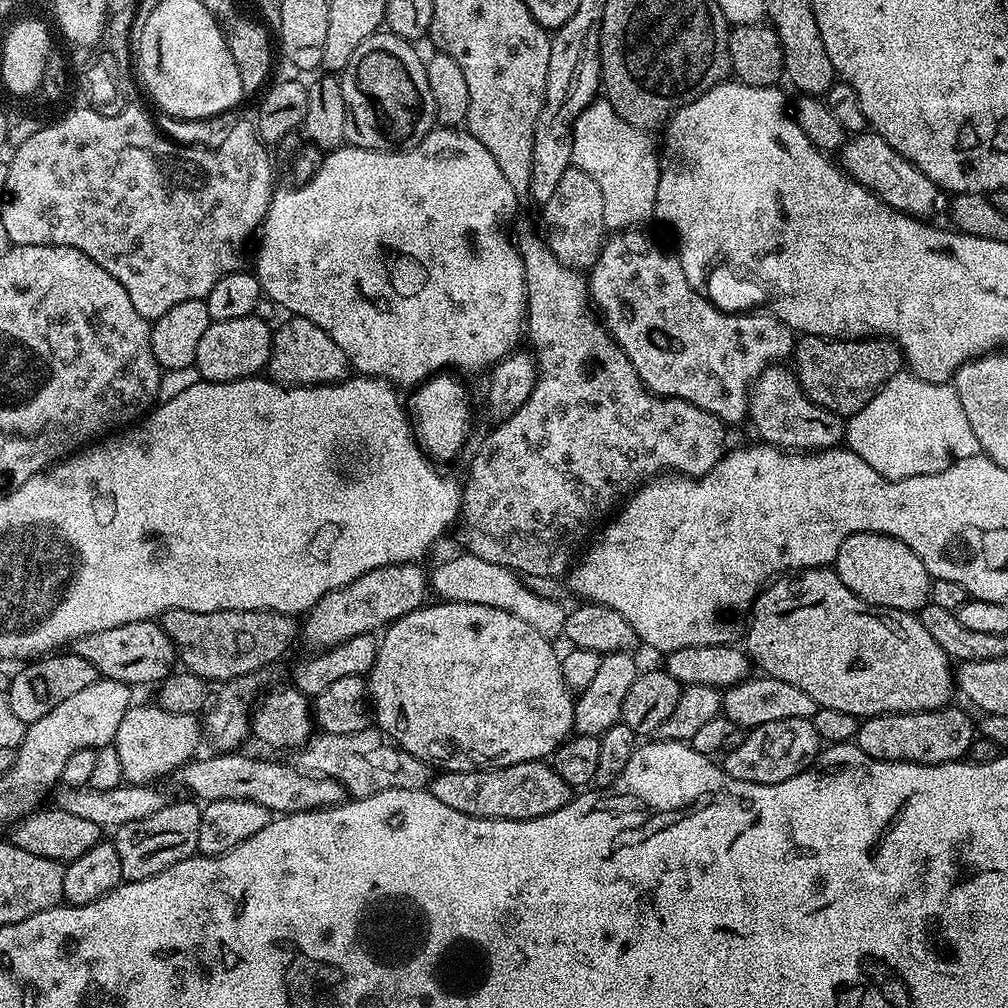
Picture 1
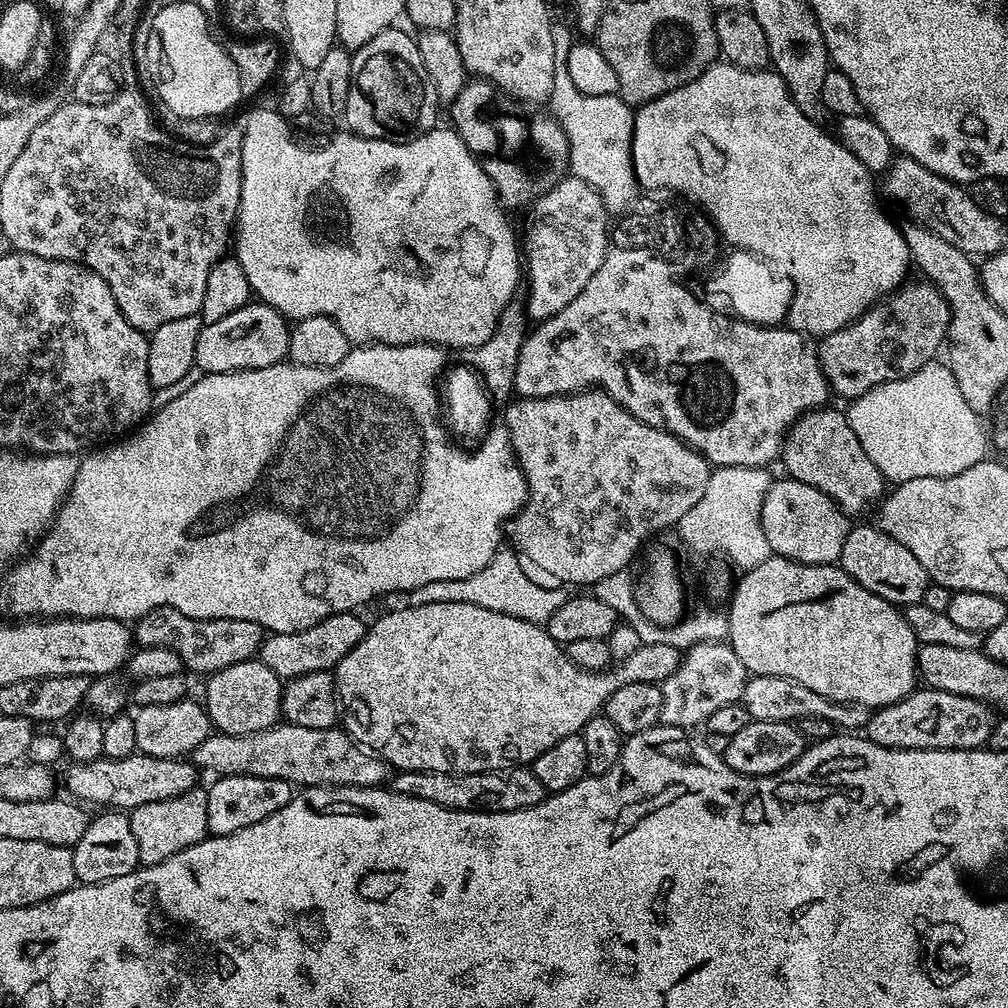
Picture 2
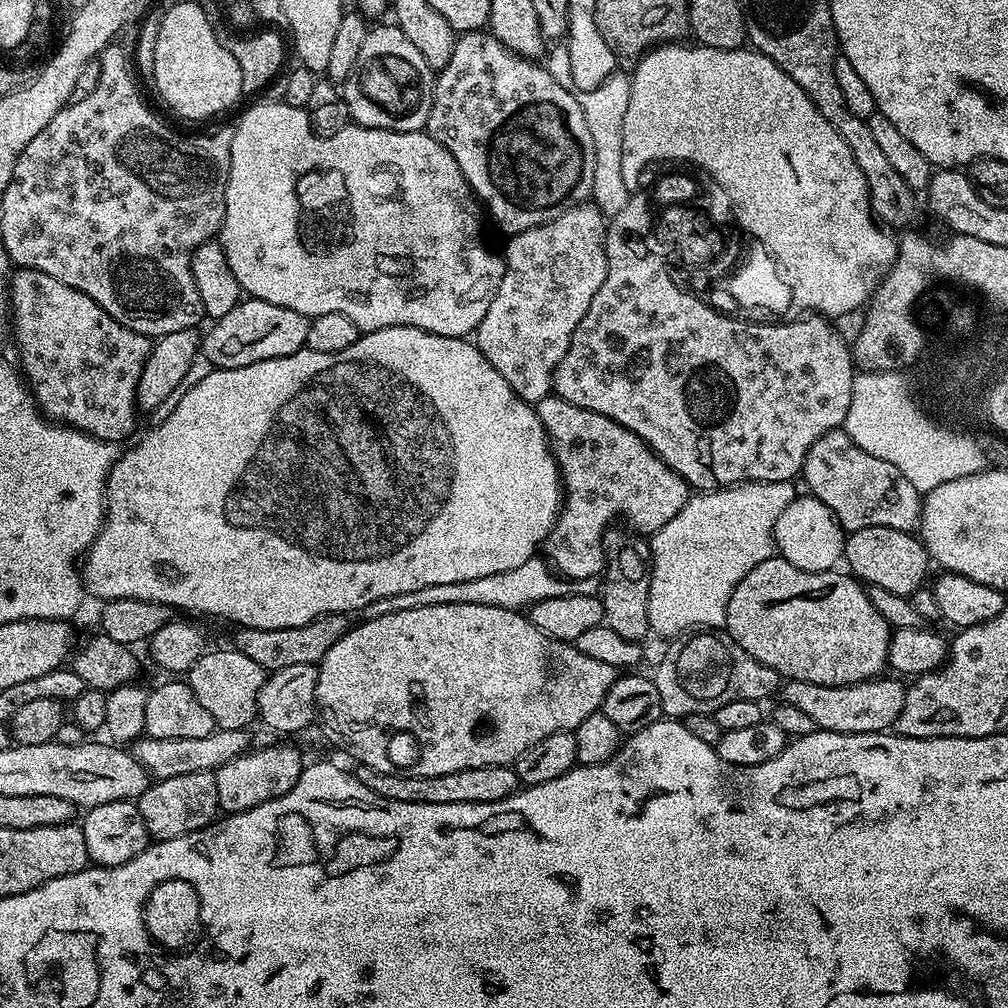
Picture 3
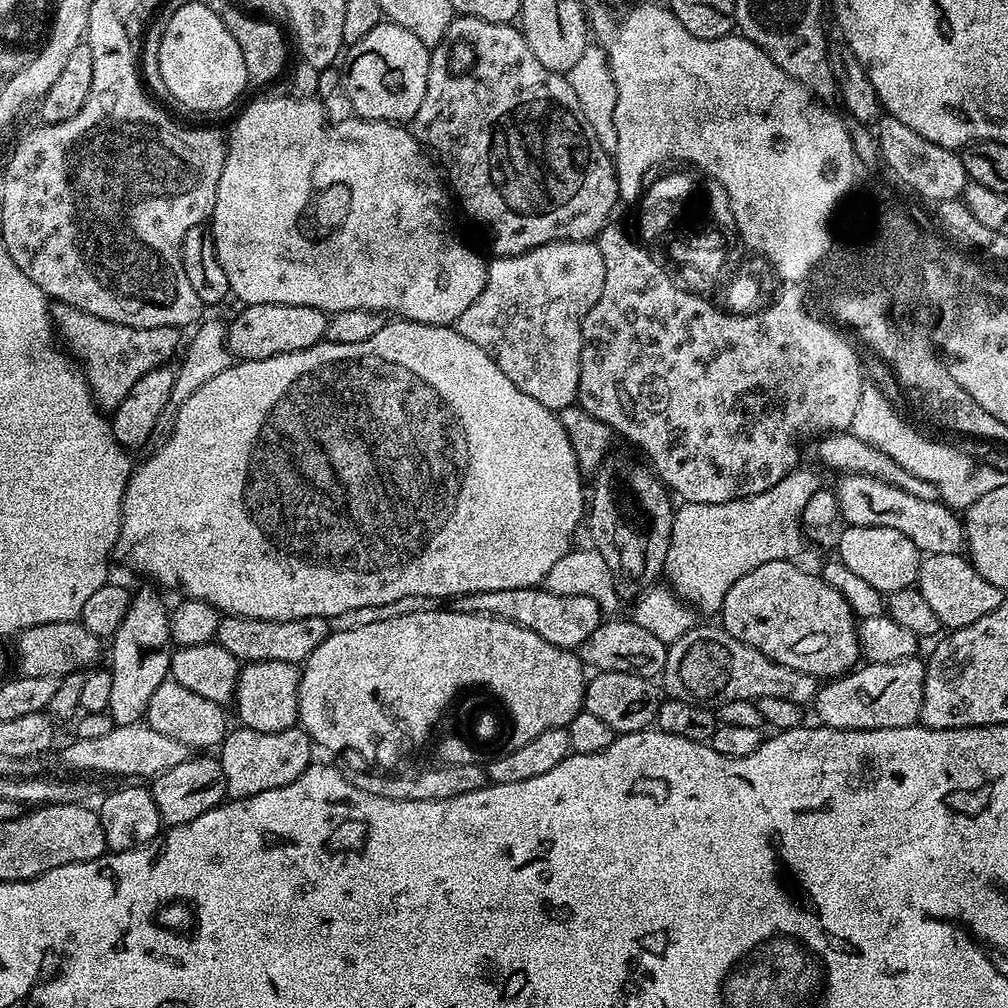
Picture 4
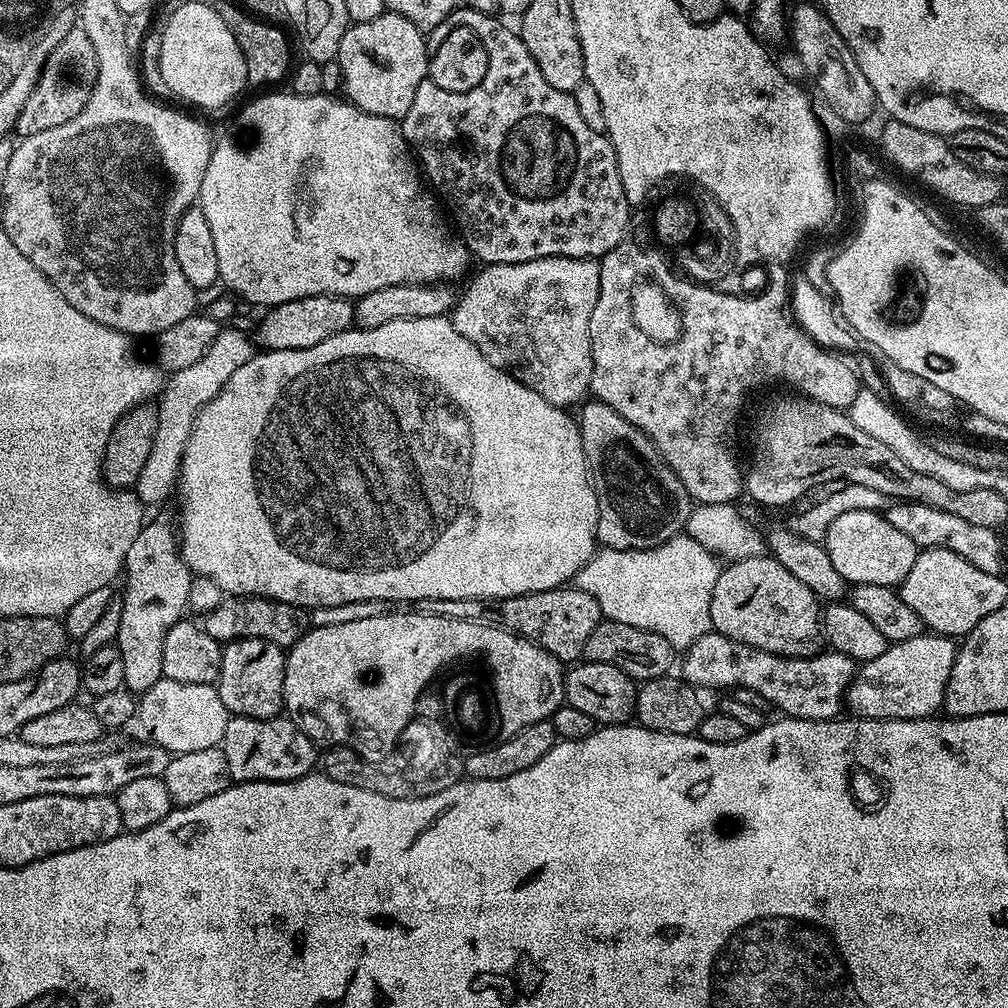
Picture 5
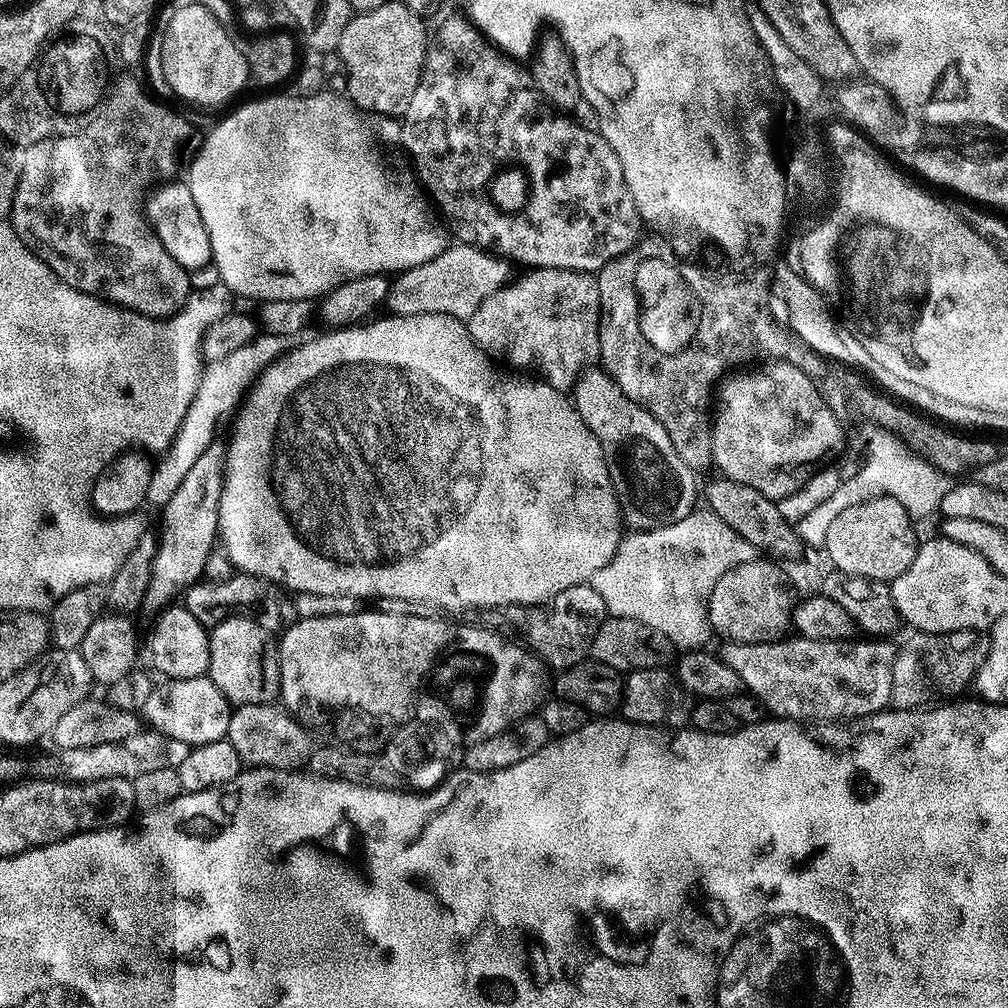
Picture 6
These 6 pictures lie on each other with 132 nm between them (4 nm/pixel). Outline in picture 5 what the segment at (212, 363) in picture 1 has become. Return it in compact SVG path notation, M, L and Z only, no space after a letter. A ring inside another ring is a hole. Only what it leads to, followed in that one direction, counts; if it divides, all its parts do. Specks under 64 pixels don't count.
M339 296L298 298L269 307L265 312L268 313L262 318L259 317L255 325L254 340L261 349L270 352L318 346L318 342L326 342L326 338L334 338L334 334L346 332L354 324L353 301Z

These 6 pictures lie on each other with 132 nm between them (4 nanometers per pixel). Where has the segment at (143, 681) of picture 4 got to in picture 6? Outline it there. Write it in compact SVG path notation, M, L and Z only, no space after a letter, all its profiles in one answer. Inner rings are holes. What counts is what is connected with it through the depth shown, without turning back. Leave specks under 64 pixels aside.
M214 442L199 455L194 466L187 471L182 482L178 483L178 488L174 490L173 496L162 507L164 517L160 520L160 532L156 542L156 553L152 563L152 573L148 582L148 589L144 594L143 607L163 610L173 603L172 600L181 595L191 584L197 583L204 575L207 556L213 552L214 543L217 541L216 535L216 503L220 500L220 485L225 467L226 448L220 442Z

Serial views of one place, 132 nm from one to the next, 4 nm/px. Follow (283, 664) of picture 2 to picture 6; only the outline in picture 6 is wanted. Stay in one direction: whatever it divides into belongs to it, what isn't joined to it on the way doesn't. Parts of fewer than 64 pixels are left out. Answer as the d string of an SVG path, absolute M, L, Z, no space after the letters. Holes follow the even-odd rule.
M233 574L226 581L189 585L182 596L182 607L190 610L190 614L194 614L194 618L198 618L198 622L205 626L217 624L231 616L245 616L273 634L283 633L298 619L293 597L279 584L243 574Z

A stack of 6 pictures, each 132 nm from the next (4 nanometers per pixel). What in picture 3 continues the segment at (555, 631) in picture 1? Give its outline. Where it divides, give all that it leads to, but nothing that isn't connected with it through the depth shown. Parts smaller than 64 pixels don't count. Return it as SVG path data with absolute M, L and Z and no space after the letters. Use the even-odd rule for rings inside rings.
M533 558L522 562L522 566L514 566L514 570L502 570L502 574L486 574L486 578L474 578L470 582L454 582L446 586L426 586L426 590L410 590L410 594L394 594L390 598L386 598L388 608L414 610L418 606L434 606L435 604L477 604L478 606L527 610L534 602L542 602L542 598L558 598L570 594L597 595L597 577L570 580L557 574L543 559L541 560Z

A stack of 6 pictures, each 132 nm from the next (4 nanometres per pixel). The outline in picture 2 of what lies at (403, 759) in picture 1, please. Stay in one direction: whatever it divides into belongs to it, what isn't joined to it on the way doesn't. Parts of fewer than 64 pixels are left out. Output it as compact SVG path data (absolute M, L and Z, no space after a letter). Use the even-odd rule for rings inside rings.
M277 722L272 728L267 728L261 732L255 732L254 734L226 734L225 732L213 734L206 738L206 742L202 742L202 746L198 746L193 750L190 759L192 763L196 765L197 769L204 771L205 768L208 772L216 772L212 774L215 774L217 777L257 776L258 778L282 778L286 782L290 782L293 786L303 786L304 788L318 788L321 786L327 786L329 788L374 788L383 785L390 776L389 764L380 759L379 756L369 752L367 748L357 744L347 732L341 730L339 727L310 730L310 726L294 726L287 722Z

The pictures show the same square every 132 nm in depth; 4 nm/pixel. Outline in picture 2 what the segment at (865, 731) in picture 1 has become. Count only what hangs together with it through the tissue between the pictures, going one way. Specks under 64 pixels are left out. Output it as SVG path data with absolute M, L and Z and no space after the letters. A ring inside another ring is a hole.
M920 686L906 698L875 709L868 717L866 736L878 746L898 750L970 750L987 745L993 723L993 709L981 700Z

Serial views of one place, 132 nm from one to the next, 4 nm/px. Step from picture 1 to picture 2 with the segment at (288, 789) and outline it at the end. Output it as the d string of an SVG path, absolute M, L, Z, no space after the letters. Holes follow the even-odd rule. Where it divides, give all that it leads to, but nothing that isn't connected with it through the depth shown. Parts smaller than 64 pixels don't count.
M137 754L117 760L101 758L85 764L72 762L67 766L68 773L62 776L62 784L63 787L64 784L68 787L69 797L85 805L104 804L100 806L107 806L112 810L131 810L138 806L146 806L146 802L162 802L166 798L178 798L198 784L196 780L198 769L188 758L175 760Z

